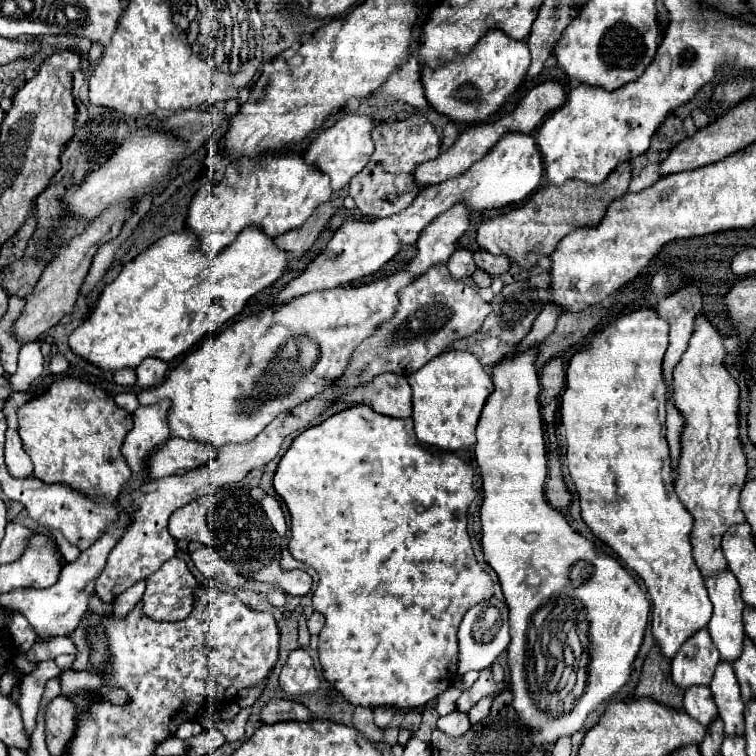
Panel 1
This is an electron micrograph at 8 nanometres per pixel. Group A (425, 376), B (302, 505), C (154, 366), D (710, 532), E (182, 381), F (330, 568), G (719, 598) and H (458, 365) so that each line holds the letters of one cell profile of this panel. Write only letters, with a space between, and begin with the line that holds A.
A H
B F
C
D
E
G

